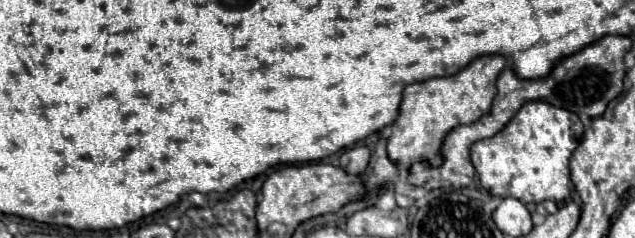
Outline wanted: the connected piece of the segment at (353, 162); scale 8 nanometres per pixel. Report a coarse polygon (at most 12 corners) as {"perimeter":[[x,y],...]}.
{"perimeter":[[347,149],[341,155],[341,169],[351,175],[365,171],[369,149]]}

